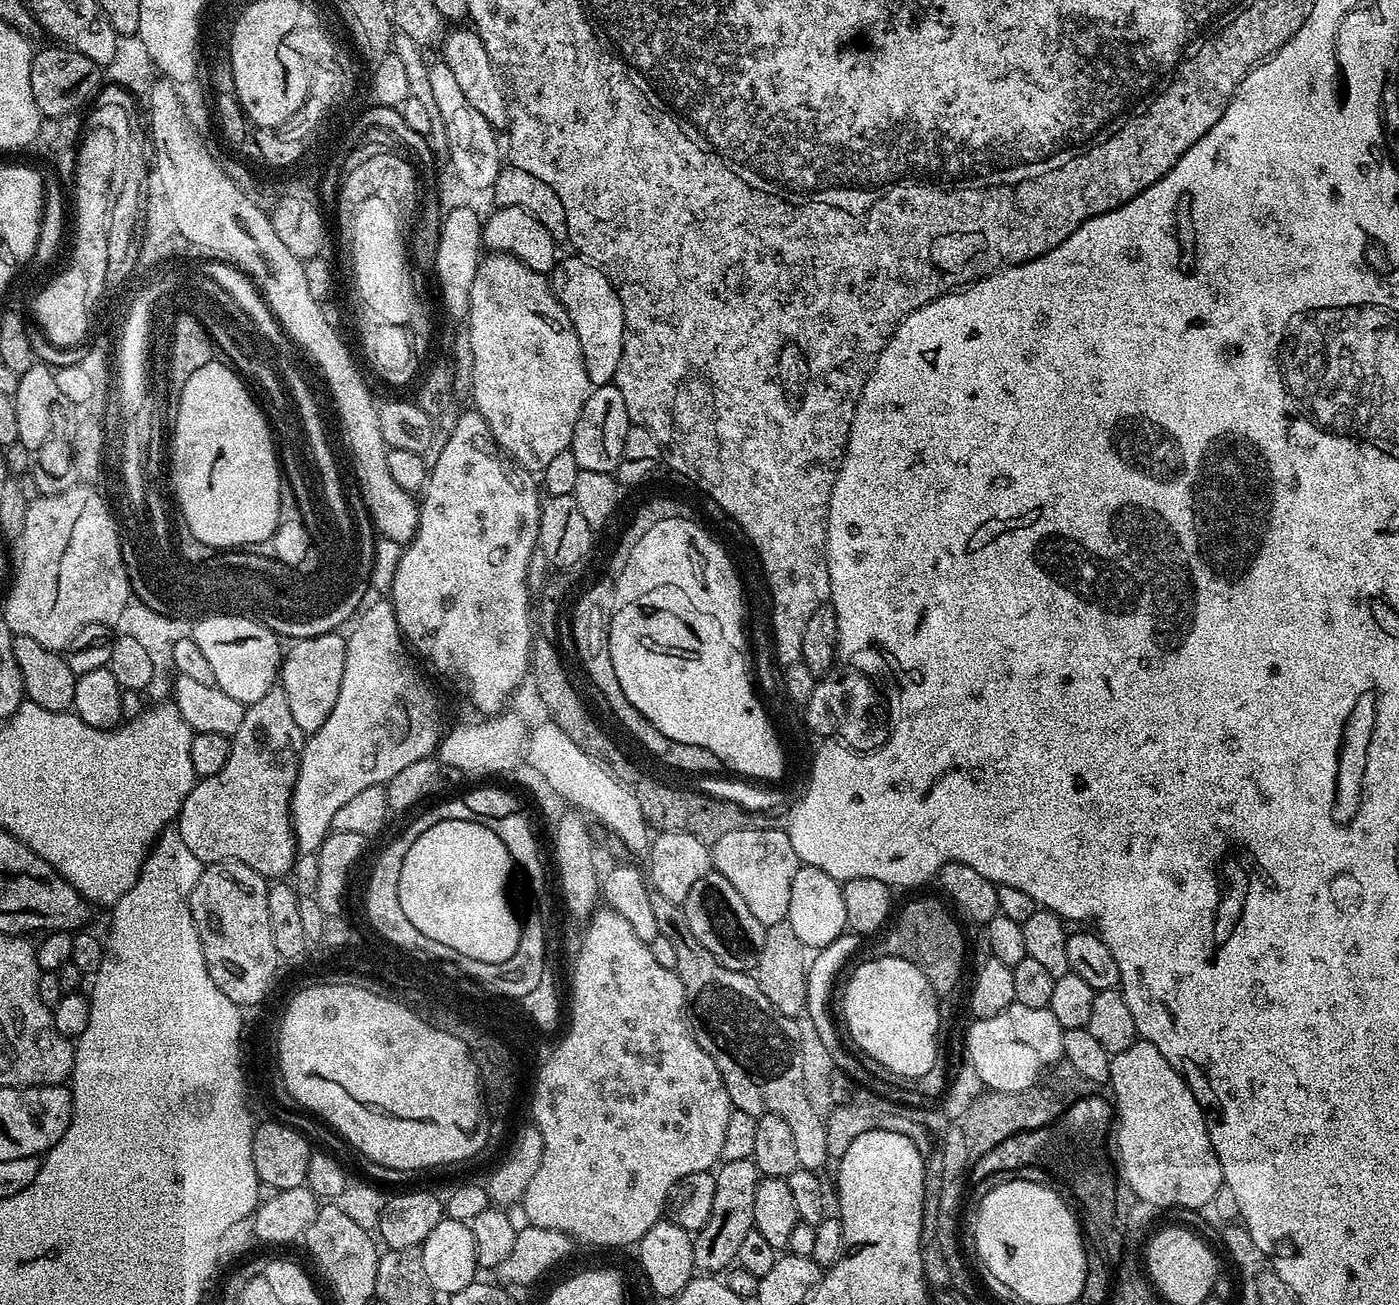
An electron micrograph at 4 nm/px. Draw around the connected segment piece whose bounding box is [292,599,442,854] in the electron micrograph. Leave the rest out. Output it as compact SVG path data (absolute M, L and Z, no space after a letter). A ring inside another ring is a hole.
M373 599L371 602L363 605L362 611L355 617L354 623L356 622L356 625L353 626L352 633L347 633L346 662L342 670L342 686L338 690L338 702L334 702L334 710L330 710L330 718L326 718L326 722L322 722L320 729L311 733L302 745L298 778L296 779L296 784L292 787L292 825L296 831L296 847L304 854L315 853L319 849L320 843L332 831L334 814L341 806L346 806L346 802L350 802L350 798L354 798L354 794L358 794L358 790L366 790L366 786L387 785L388 780L394 778L394 774L398 774L405 766L410 766L413 762L432 756L440 745L442 737L442 729L440 730L440 704L436 701L436 696L432 693L431 686L420 677L419 670L408 661L409 653L406 651L406 641L400 635L400 627L396 621L396 611L393 610L391 603L387 599L375 600ZM388 710L392 710L392 730L376 730L376 727L380 728L387 722Z

